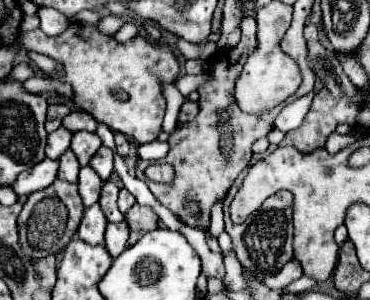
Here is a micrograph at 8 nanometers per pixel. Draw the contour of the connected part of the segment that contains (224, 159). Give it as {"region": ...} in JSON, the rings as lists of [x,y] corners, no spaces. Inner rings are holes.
{"region":[[[245,18],[241,24],[241,42],[231,48],[223,50],[221,54],[215,56],[211,62],[209,74],[213,76],[211,82],[203,84],[199,88],[199,114],[195,120],[177,126],[173,134],[169,136],[169,154],[160,159],[159,163],[167,163],[173,166],[175,178],[173,184],[157,184],[151,182],[144,174],[146,167],[156,161],[141,160],[137,166],[135,175],[143,180],[149,190],[155,194],[155,198],[167,206],[175,216],[179,216],[181,222],[187,226],[209,226],[209,210],[213,202],[221,196],[227,194],[231,188],[233,180],[239,176],[239,172],[249,164],[251,160],[251,146],[255,140],[261,136],[267,136],[273,130],[275,116],[281,112],[281,108],[271,108],[269,112],[259,112],[259,114],[243,114],[243,110],[237,106],[235,100],[235,82],[243,70],[245,58],[257,48],[257,22],[255,18]],[[191,204],[199,206],[199,216],[191,214]]]}

